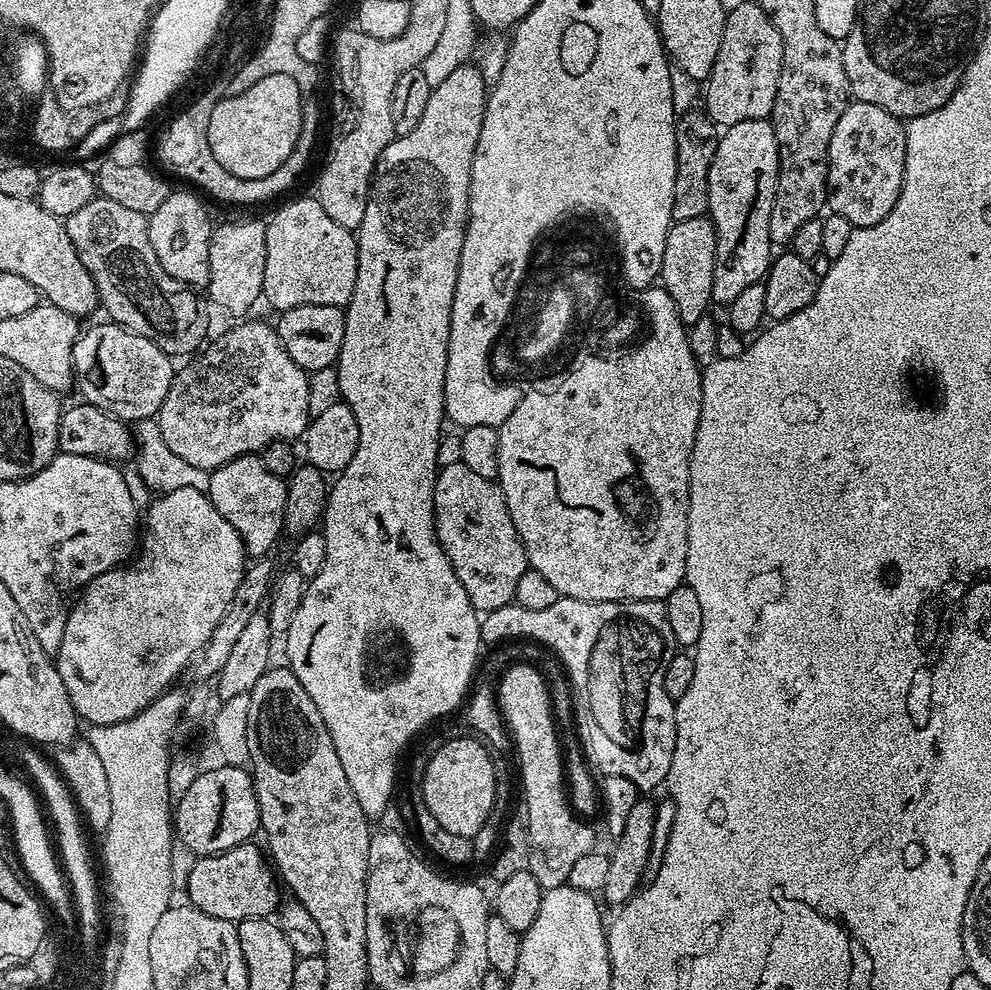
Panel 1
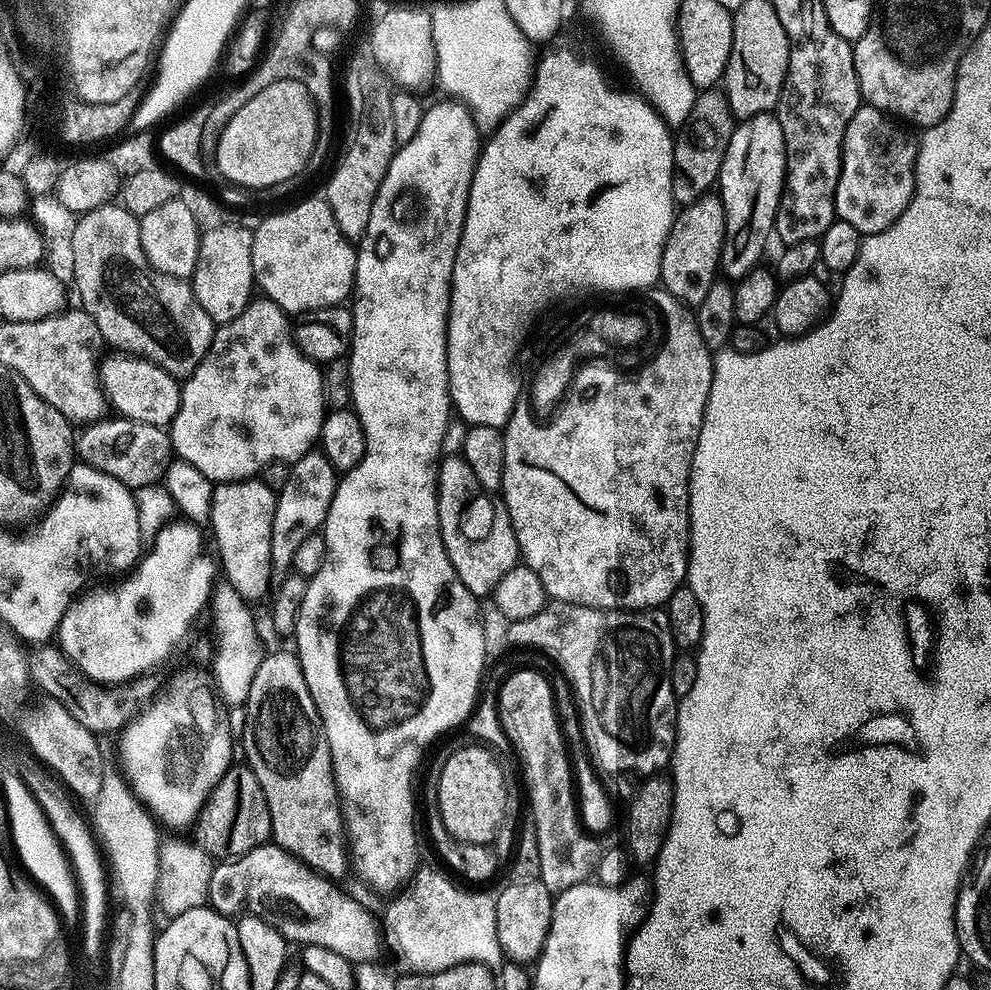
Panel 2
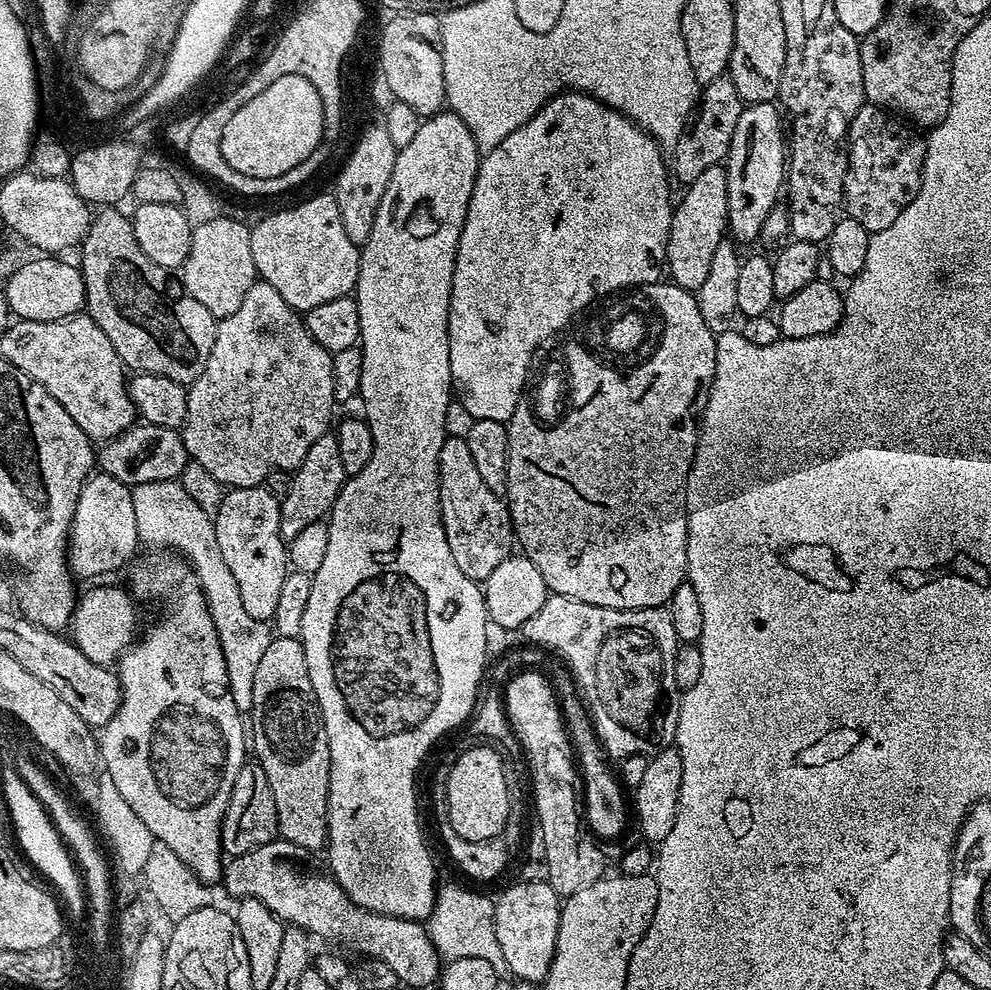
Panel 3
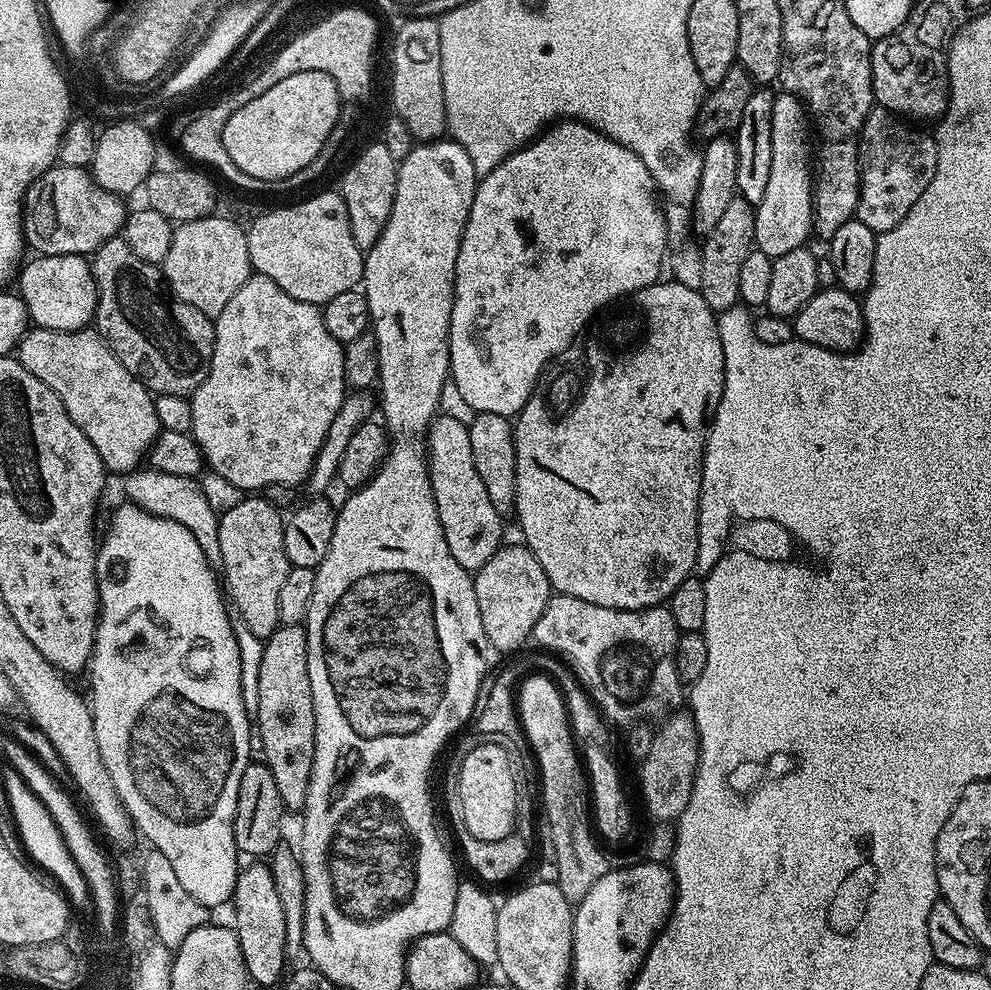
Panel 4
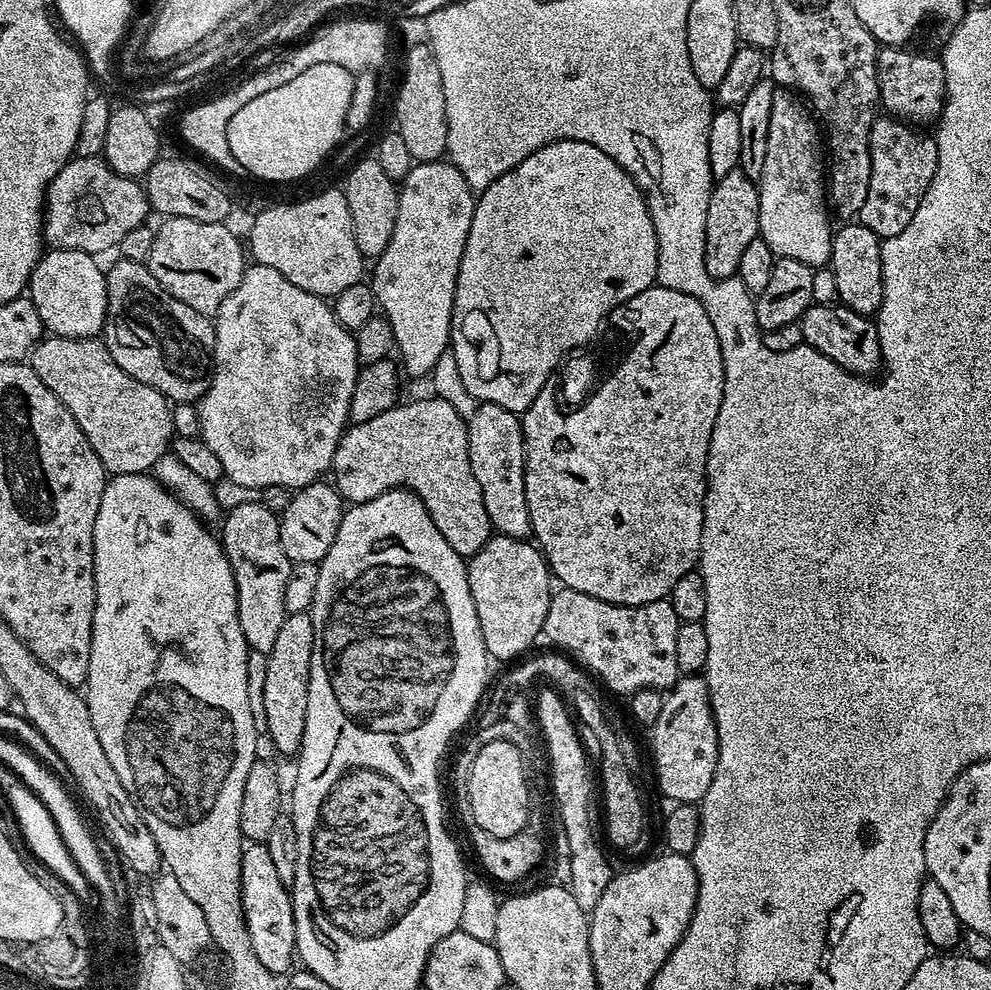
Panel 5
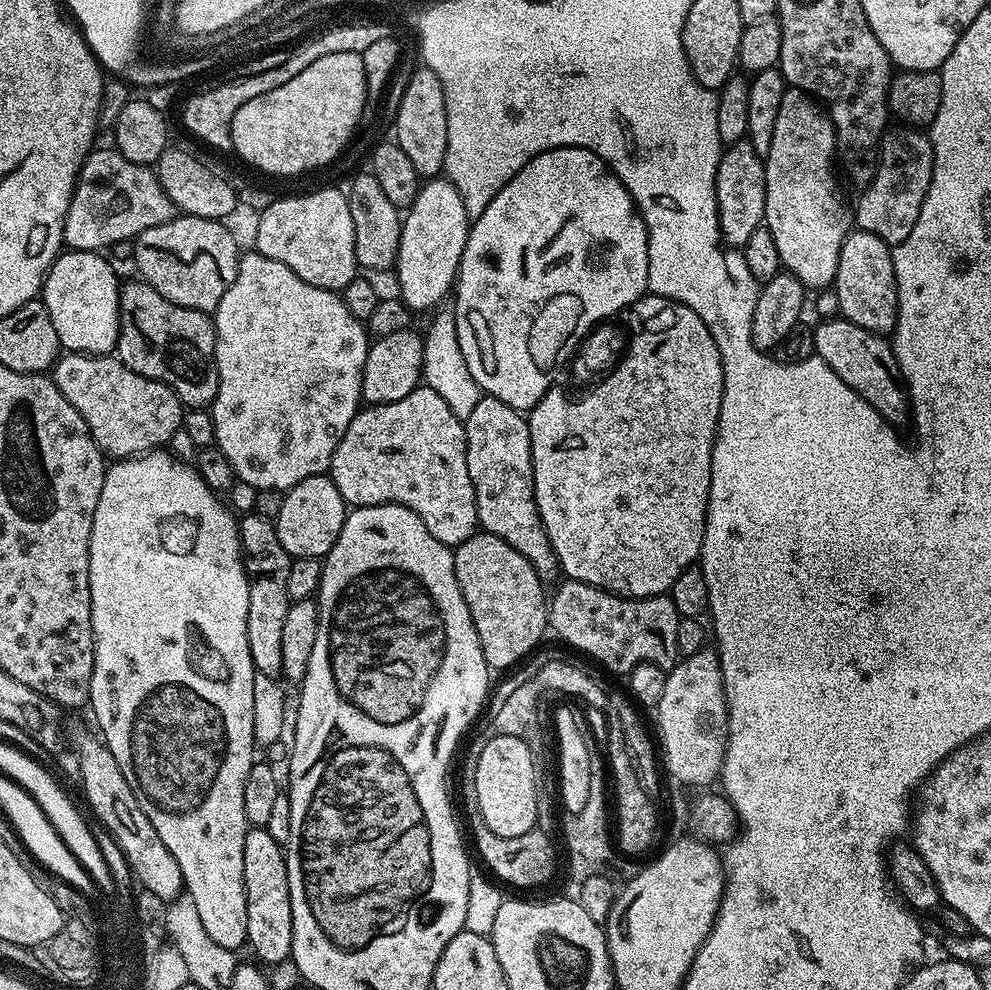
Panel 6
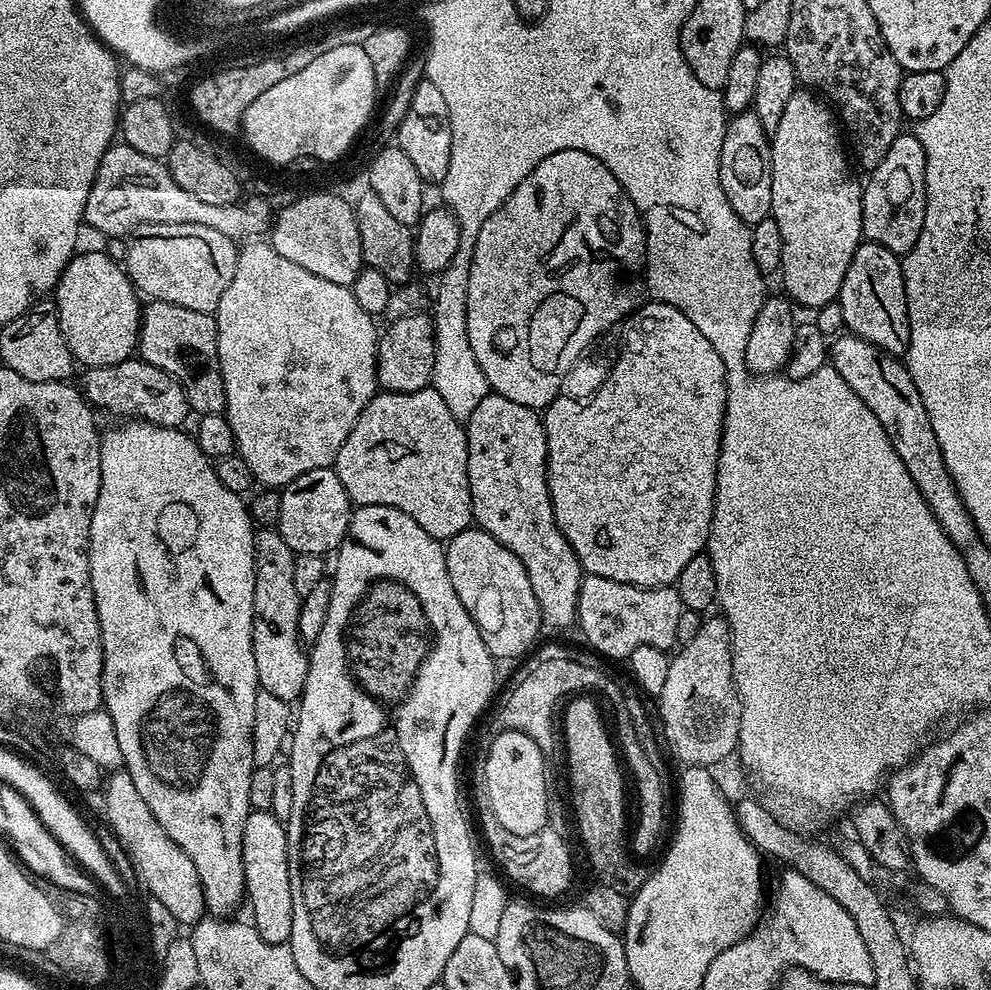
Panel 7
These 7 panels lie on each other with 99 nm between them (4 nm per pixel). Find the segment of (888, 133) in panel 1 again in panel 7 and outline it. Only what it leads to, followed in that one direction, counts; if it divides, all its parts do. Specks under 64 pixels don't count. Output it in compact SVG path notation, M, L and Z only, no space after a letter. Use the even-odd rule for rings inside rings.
M901 134L886 150L886 158L871 169L872 176L863 185L862 202L863 239L870 244L886 246L895 256L904 257L914 250L918 234L922 234L922 222L926 218L926 170L928 161L916 134Z

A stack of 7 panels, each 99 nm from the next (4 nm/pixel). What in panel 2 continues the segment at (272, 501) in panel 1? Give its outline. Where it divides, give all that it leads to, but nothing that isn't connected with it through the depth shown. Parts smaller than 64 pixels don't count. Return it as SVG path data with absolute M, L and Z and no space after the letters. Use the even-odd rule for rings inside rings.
M237 478L217 483L212 490L212 515L210 525L216 535L216 548L220 551L218 564L227 583L247 602L260 600L268 590L268 583L274 580L272 559L270 558L270 534L272 519L276 509L277 493L263 483L260 478Z

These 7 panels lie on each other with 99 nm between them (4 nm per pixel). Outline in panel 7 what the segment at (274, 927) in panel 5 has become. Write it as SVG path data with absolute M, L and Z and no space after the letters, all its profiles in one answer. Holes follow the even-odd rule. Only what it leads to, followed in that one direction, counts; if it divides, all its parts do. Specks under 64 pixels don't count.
M249 811L246 826L242 826L242 866L244 867L244 891L247 907L252 907L250 923L258 934L270 944L287 944L292 938L294 926L294 898L290 890L290 862L288 861L288 830L285 821L273 812Z

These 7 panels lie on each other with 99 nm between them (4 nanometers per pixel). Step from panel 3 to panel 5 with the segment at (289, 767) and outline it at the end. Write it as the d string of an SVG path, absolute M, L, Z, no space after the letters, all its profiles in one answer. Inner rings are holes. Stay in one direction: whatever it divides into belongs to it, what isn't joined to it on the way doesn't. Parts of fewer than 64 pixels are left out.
M308 612L287 613L278 629L274 646L266 653L266 678L263 683L263 705L266 712L266 736L284 756L295 757L302 746L302 730L306 730L306 702L310 686L310 658L314 654L314 622Z

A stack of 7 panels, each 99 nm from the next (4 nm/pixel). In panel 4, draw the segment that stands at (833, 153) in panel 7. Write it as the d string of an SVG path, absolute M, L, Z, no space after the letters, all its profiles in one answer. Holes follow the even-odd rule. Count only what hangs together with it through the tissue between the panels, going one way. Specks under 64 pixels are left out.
M783 90L776 92L774 110L770 114L770 182L766 182L766 194L762 202L755 205L756 221L754 222L755 247L762 254L778 257L790 250L798 250L809 243L808 236L812 231L812 190L814 187L814 172L810 167L810 152L808 156L808 132L810 136L810 120L806 109L798 97Z

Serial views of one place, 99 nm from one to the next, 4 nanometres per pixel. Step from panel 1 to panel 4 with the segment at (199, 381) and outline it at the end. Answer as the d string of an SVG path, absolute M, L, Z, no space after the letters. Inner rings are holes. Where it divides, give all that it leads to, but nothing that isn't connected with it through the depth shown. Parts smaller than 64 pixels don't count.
M253 274L248 277L247 282L226 302L226 310L222 310L220 316L215 317L214 327L216 330L216 341L214 342L214 354L210 362L208 376L192 393L192 431L191 436L196 439L196 445L204 455L205 465L211 471L222 474L226 482L234 482L234 486L245 490L262 490L270 483L286 483L293 486L300 486L307 481L314 458L326 438L326 430L330 430L330 422L334 422L334 414L338 414L338 406L342 406L346 395L346 385L344 380L344 345L337 342L334 334L326 330L324 313L319 307L310 302L298 302L298 298L290 298L270 278Z

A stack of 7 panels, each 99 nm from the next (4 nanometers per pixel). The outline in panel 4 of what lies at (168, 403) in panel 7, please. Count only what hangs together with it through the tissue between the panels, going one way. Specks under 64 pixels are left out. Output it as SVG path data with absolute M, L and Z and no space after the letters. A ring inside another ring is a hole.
M33 327L20 339L20 346L14 356L23 368L34 374L34 378L46 382L46 386L50 386L50 390L58 394L62 406L66 406L66 414L70 414L74 426L78 426L78 430L82 430L82 434L90 438L94 450L98 450L109 473L129 474L145 463L148 453L152 451L152 443L162 431L158 414L154 410L153 393L138 378L134 378L134 374L130 374L130 370L126 370L122 362L118 362L99 332L91 327L80 328L77 332Z

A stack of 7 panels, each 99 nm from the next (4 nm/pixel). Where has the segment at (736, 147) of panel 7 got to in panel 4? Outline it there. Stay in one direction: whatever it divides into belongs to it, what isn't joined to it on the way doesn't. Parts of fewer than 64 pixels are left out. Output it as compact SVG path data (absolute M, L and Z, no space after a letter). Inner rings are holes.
M739 198L726 206L722 218L714 230L708 232L704 244L700 248L700 287L698 291L713 312L719 314L727 308L737 307L740 295L738 294L738 273L742 271L742 262L754 251L756 239L754 238L754 222L756 210Z

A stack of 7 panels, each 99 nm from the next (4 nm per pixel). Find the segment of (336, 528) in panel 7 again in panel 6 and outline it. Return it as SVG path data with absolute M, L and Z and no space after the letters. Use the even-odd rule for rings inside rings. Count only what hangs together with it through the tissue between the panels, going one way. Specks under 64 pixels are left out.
M331 475L311 476L298 486L284 492L281 513L275 518L278 542L288 552L288 555L311 556L323 558L334 546L338 534L344 525L346 505L342 494L338 494L338 486L334 486Z

